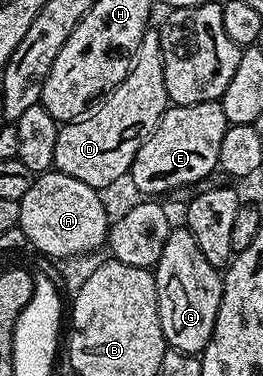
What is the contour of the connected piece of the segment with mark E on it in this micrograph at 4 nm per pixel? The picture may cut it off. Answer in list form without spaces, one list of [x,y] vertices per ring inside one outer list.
[[[222,101],[202,102],[188,106],[168,105],[157,128],[147,137],[145,144],[141,144],[129,171],[129,182],[132,182],[143,196],[159,196],[155,194],[167,193],[170,195],[183,186],[194,187],[202,183],[203,179],[210,178],[216,173],[221,156],[221,139],[225,137],[228,125]]]

